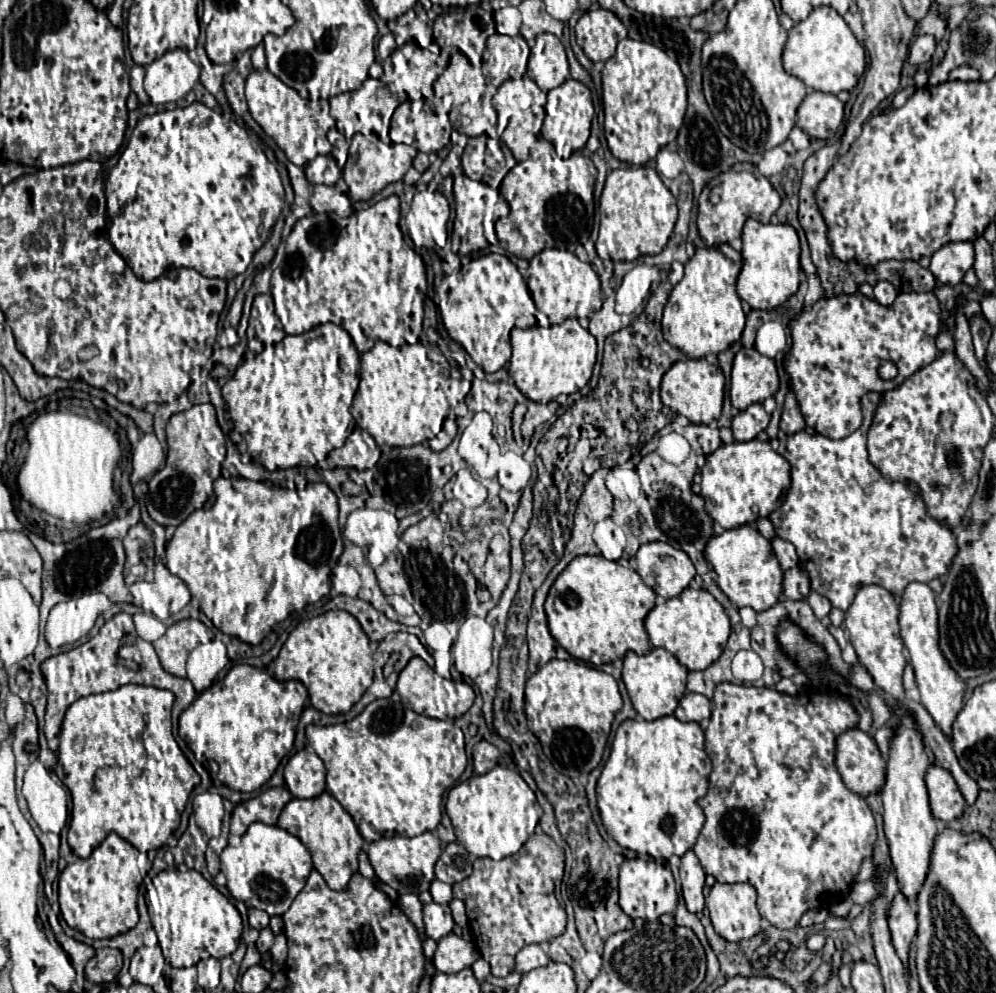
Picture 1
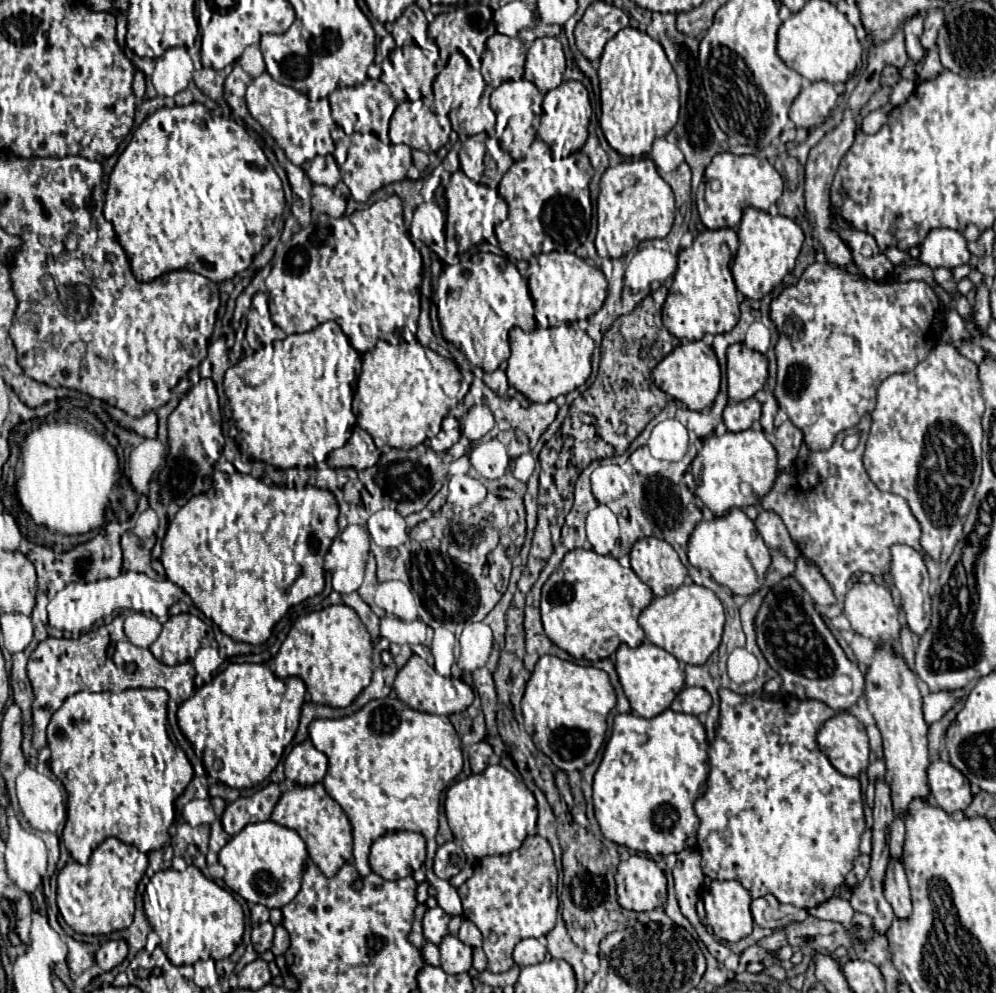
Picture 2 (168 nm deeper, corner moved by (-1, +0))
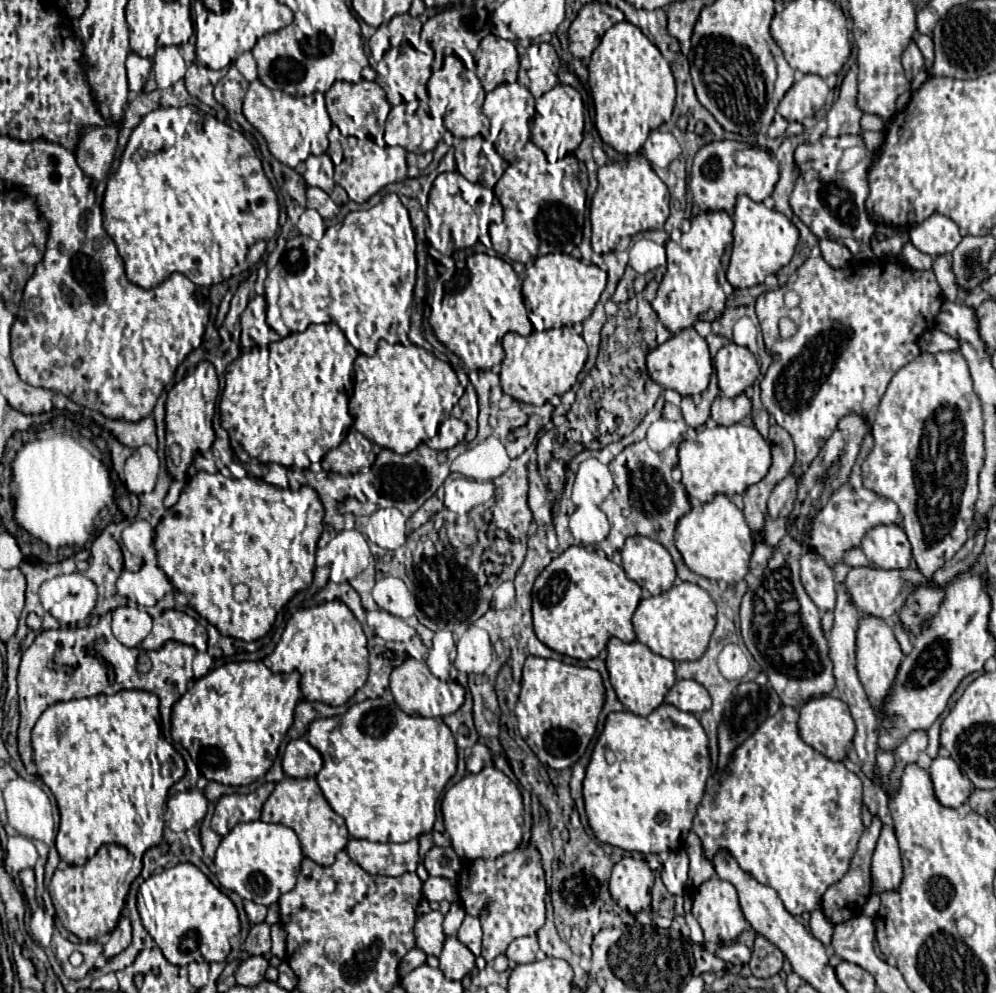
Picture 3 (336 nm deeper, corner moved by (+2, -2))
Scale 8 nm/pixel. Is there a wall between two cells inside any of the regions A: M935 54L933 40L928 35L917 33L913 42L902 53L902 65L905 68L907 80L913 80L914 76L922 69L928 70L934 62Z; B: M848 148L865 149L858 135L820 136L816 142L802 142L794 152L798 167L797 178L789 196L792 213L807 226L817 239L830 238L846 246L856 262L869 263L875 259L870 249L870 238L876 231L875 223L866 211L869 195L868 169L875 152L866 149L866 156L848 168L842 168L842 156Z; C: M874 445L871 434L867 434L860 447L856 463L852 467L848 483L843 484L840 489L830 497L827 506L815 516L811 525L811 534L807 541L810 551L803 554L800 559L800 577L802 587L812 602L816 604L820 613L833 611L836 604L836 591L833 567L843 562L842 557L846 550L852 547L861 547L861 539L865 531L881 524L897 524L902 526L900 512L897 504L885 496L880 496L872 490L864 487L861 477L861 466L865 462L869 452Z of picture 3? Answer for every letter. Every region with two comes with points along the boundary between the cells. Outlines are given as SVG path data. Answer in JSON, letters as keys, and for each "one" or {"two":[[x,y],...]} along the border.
{"A":{"two":[[914,39],[923,58],[924,67]]},"B":"one","C":{"two":[[810,550],[815,551],[832,567]]}}

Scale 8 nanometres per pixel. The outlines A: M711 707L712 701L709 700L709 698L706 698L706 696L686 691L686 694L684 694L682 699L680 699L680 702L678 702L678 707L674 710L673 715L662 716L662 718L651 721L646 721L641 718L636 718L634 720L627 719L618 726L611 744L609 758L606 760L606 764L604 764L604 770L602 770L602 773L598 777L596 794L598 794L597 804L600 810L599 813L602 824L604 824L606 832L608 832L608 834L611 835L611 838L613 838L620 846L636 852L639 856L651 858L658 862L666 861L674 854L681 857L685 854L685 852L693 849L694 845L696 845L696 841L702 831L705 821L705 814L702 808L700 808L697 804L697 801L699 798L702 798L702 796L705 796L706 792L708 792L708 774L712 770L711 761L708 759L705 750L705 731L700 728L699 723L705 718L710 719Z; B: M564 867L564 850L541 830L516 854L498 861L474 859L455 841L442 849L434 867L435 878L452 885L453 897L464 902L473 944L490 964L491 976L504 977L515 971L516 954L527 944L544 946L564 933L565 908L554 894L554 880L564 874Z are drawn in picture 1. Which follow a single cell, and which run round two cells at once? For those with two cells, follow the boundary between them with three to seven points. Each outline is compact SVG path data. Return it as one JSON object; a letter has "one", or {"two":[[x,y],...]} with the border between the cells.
{"A":{"two":[[672,715],[675,715],[682,721],[699,722]]},"B":{"two":[[474,859],[471,872],[465,878],[452,885]]}}

